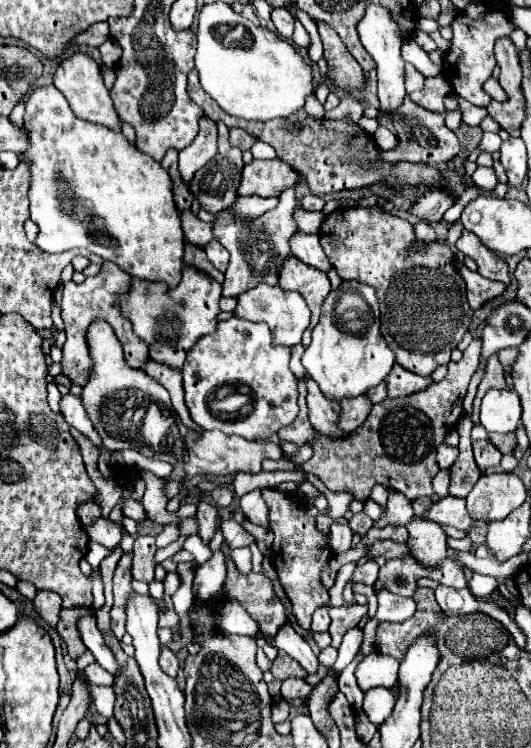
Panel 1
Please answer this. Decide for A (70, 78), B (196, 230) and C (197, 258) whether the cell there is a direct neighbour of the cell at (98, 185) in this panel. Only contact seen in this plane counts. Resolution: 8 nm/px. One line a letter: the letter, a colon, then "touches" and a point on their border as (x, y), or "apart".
A: touches (80, 117)
B: touches (181, 226)
C: touches (183, 253)

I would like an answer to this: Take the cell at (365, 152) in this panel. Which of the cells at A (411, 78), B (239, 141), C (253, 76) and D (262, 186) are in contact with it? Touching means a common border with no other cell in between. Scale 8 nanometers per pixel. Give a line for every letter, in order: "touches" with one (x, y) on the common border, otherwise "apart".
A: apart
B: touches (246, 131)
C: touches (264, 121)
D: touches (290, 166)

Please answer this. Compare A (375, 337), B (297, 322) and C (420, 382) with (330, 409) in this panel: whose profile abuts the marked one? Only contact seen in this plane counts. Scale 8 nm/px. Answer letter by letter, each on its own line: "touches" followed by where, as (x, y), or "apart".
A: touches (321, 391)
B: apart
C: apart

